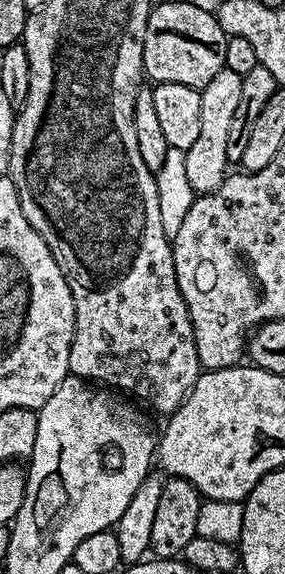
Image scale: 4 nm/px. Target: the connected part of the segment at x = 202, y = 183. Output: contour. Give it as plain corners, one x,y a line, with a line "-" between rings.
225,67
217,71
217,75
213,75
213,79
209,79
207,86
201,90
201,132
193,142
193,147
185,151
185,175
189,178
189,187
193,187
196,194
211,193
228,176
225,142
229,135
229,122
233,120
241,96
242,78
237,75
237,71
229,71

